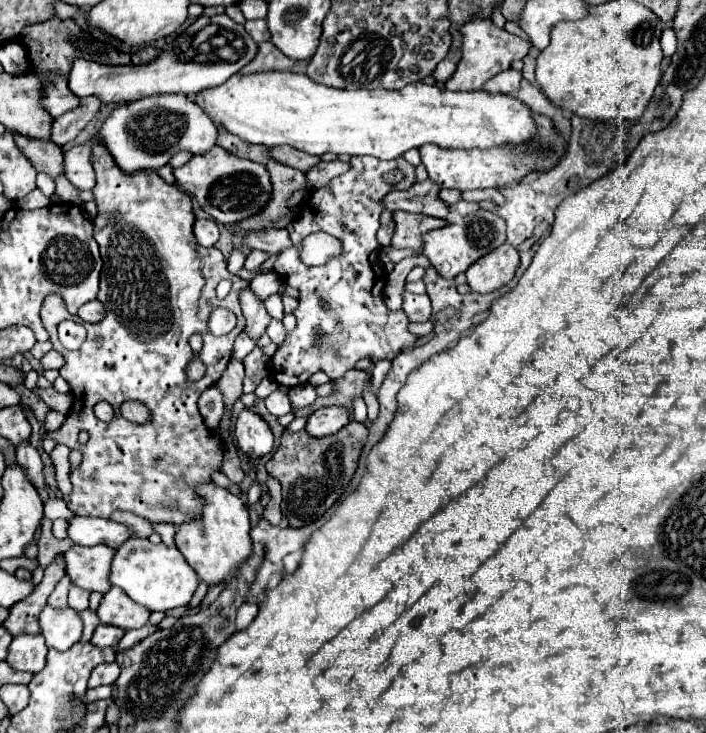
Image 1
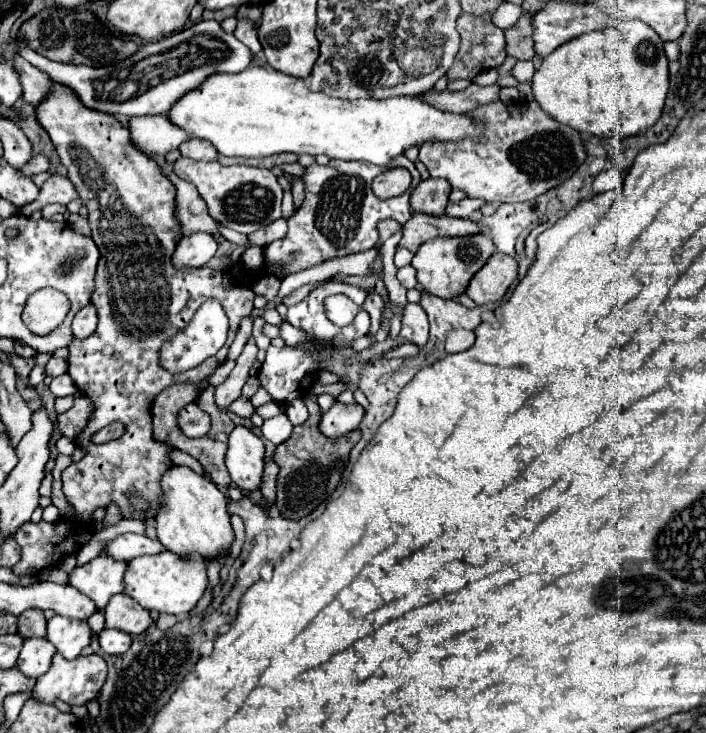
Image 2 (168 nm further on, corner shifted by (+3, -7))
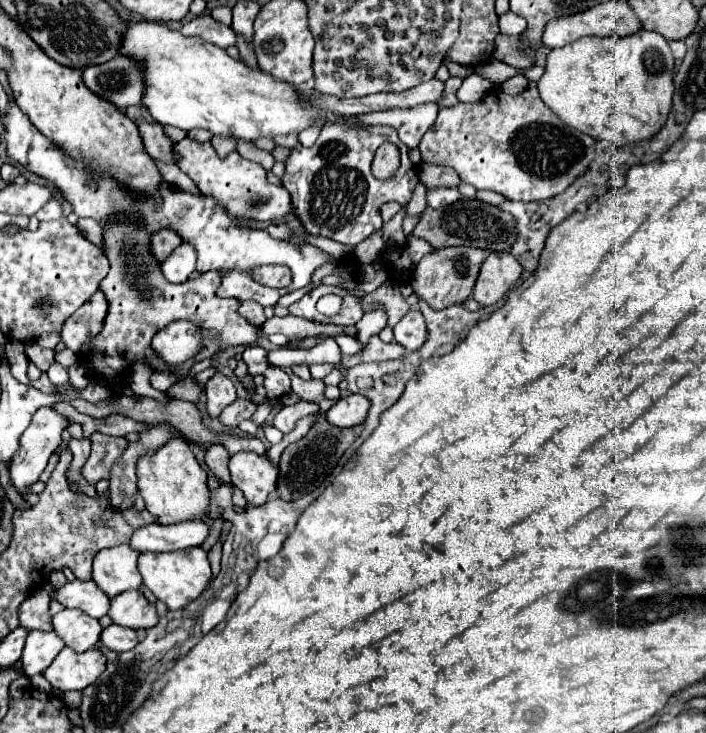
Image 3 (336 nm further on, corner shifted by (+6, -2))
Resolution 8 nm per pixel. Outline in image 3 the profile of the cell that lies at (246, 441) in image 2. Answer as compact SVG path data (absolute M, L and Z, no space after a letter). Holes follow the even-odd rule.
M239 451L229 459L231 483L239 487L251 505L261 505L277 485L279 469L253 451Z

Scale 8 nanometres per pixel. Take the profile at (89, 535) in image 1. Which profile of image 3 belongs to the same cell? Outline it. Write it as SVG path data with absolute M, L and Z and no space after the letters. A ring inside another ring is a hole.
M183 521L177 525L143 525L131 537L131 549L135 551L177 551L193 545L201 545L209 535L209 525L203 521Z

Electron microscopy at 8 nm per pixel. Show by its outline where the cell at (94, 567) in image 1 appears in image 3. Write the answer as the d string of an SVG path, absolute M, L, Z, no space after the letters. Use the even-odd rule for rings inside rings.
M129 545L103 549L95 555L91 579L109 597L117 597L127 589L139 589L141 573L137 571L137 557L139 553L133 551Z

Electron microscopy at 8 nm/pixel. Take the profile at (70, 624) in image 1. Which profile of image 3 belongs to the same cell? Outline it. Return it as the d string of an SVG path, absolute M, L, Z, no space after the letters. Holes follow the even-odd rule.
M63 609L53 615L53 631L63 639L67 647L77 653L89 651L95 647L101 635L101 625L97 619L85 615L77 609Z

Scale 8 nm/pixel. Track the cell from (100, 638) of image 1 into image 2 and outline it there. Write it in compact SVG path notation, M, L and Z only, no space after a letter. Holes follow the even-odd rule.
M102 630L98 640L106 654L124 654L132 644L132 636L120 630Z

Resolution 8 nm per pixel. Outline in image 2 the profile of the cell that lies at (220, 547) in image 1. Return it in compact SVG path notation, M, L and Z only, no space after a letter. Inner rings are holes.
M174 466L168 468L166 474L160 478L162 498L160 508L154 516L158 540L174 554L188 556L188 554L202 554L206 560L220 556L222 550L230 548L234 540L234 532L230 526L230 514L226 512L228 498L218 490L218 486L190 470L188 466Z

